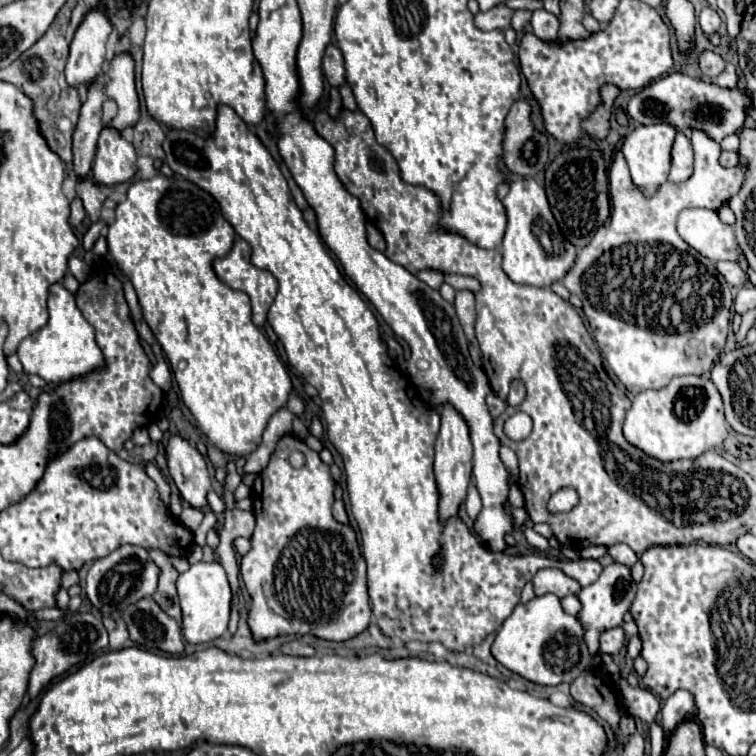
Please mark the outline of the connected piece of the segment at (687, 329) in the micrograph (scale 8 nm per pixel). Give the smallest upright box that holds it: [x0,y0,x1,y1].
[562,132,744,394]

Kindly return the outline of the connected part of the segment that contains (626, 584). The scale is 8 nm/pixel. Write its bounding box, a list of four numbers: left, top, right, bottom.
[578,562,636,654]

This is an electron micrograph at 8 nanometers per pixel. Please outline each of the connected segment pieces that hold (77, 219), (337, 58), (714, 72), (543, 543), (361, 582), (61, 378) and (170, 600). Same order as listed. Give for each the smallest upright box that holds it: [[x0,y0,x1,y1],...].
[[70,198,86,226],[324,44,346,88],[698,50,724,78],[525,529,550,551],[240,434,372,642],[18,284,106,384],[150,550,180,622]]

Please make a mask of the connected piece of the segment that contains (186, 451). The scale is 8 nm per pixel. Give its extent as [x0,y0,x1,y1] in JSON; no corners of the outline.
[166,436,212,508]

